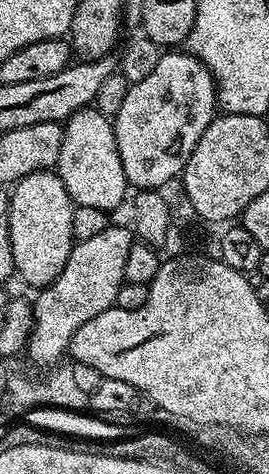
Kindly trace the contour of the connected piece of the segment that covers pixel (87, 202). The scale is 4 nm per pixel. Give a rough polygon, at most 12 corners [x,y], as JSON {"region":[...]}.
{"region":[[113,120],[62,125],[56,172],[75,205],[111,211],[128,182]]}

